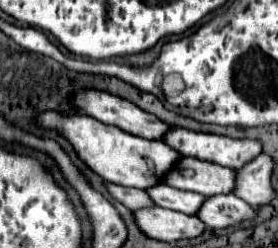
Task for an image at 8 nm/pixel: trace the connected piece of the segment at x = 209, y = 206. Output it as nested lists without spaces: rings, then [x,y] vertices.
[[[214,195],[214,197],[206,197],[206,201],[196,211],[196,217],[206,227],[220,229],[220,227],[240,223],[244,219],[252,219],[254,209],[246,201],[234,195]]]

